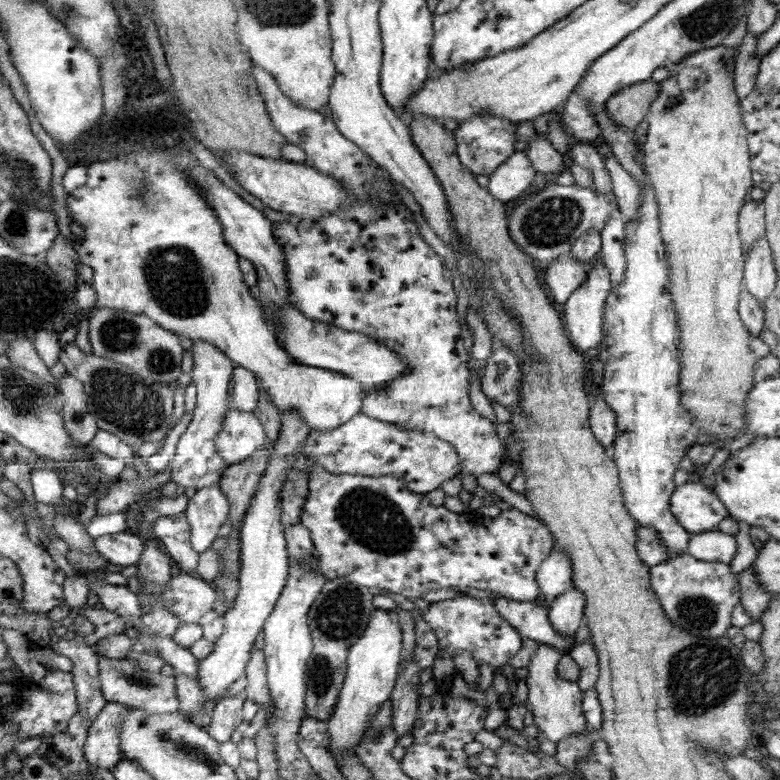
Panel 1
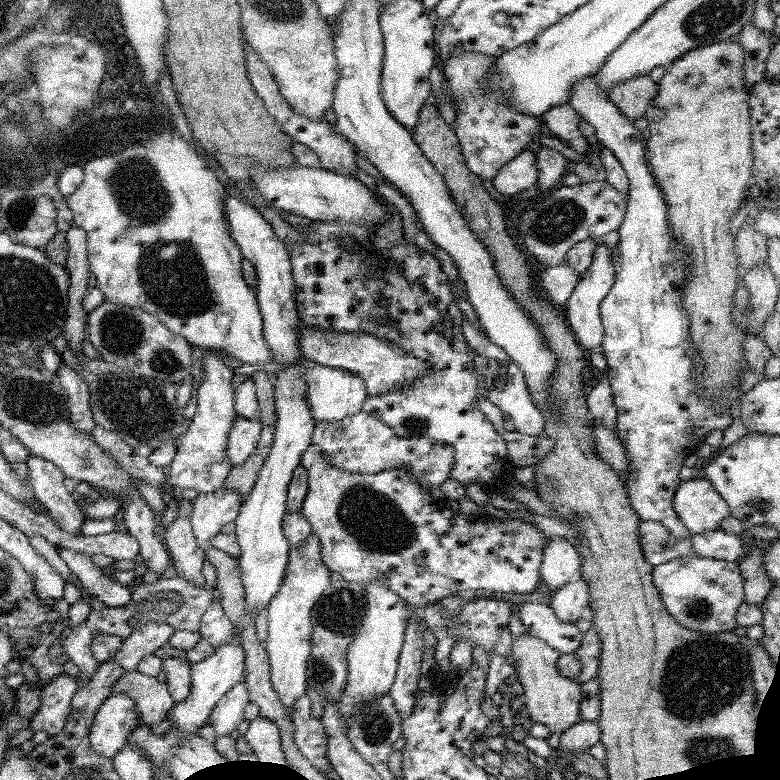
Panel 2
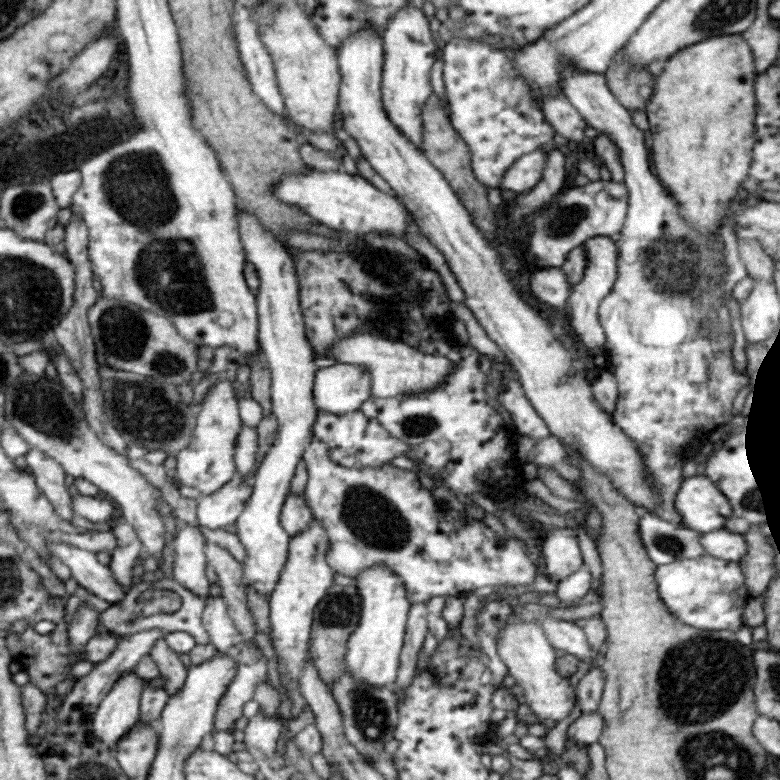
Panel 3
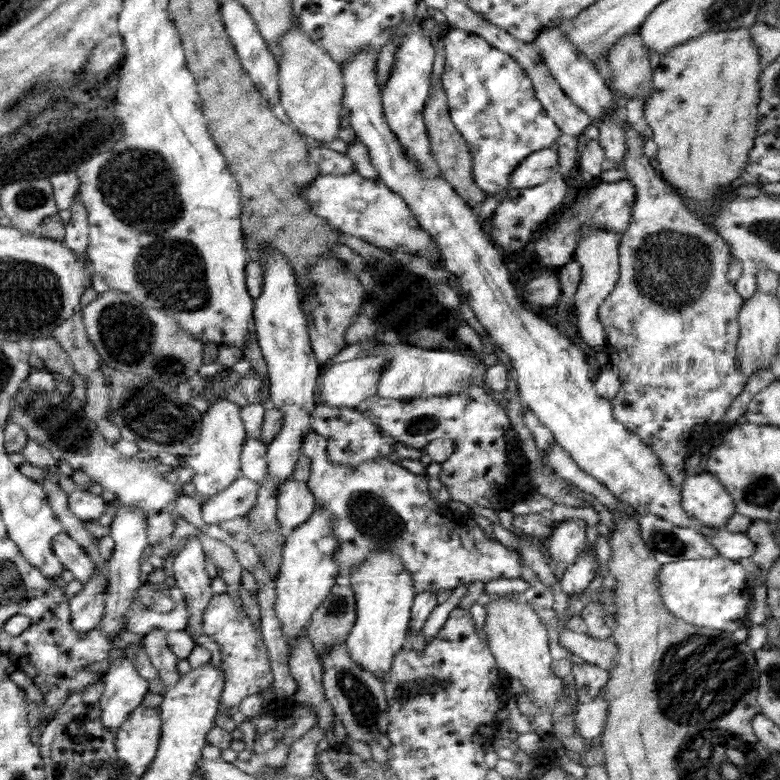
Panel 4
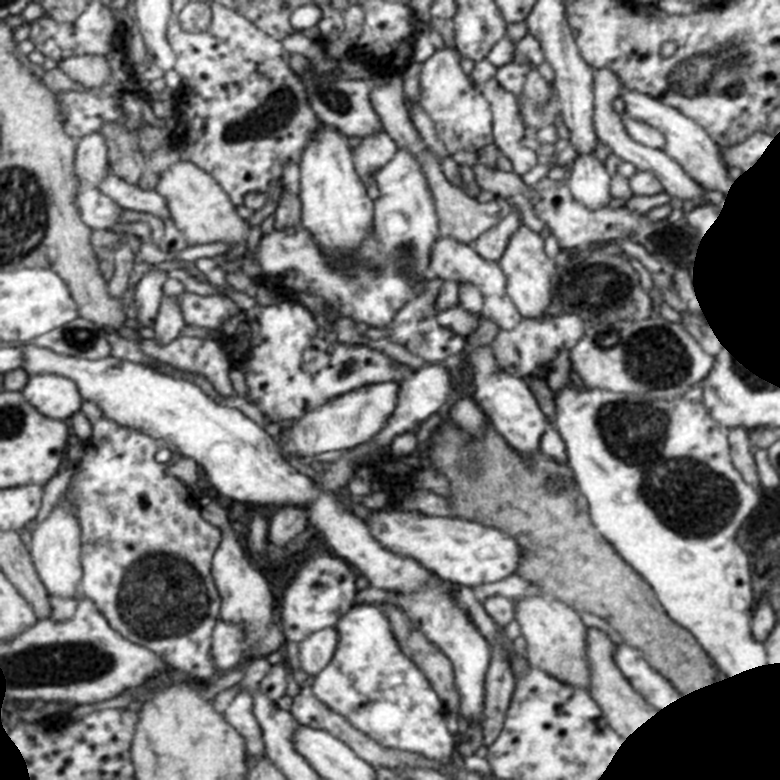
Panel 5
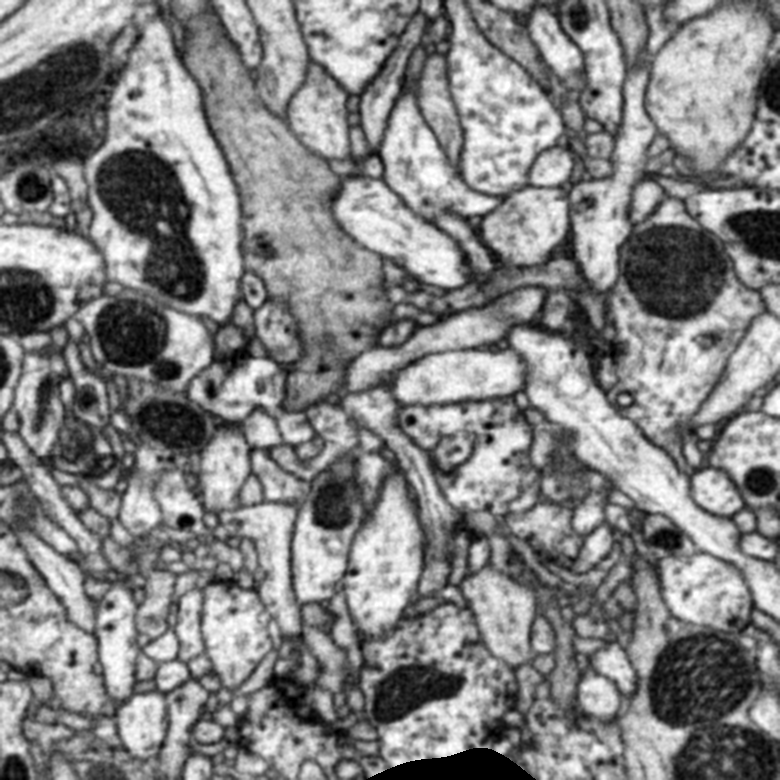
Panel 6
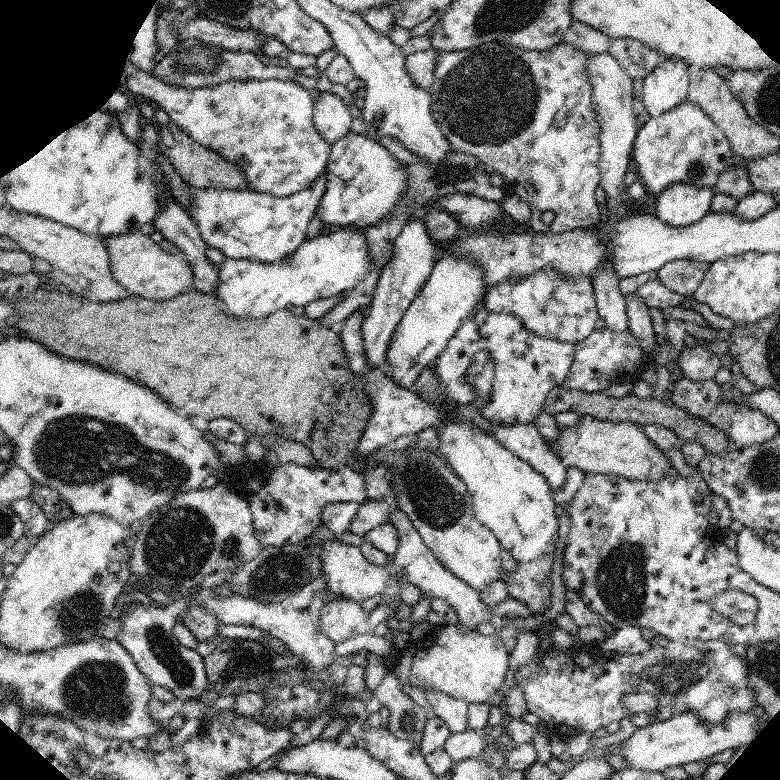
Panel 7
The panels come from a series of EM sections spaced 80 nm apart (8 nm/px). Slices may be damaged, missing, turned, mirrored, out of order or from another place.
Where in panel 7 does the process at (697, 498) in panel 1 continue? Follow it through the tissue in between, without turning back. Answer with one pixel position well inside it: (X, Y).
(681, 204)

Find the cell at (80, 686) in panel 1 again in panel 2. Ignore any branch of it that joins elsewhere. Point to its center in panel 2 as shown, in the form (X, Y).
(78, 646)

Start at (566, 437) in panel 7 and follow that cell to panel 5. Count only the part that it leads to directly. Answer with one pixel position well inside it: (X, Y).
(203, 213)

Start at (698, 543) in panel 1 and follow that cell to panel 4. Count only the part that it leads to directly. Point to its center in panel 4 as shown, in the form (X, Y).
(731, 545)

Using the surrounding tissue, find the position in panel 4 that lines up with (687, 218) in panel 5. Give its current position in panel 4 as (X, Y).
(53, 455)

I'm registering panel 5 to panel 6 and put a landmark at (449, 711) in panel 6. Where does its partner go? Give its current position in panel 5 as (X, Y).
(229, 106)

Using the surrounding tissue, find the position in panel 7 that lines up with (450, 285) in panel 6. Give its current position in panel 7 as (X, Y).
(350, 276)

